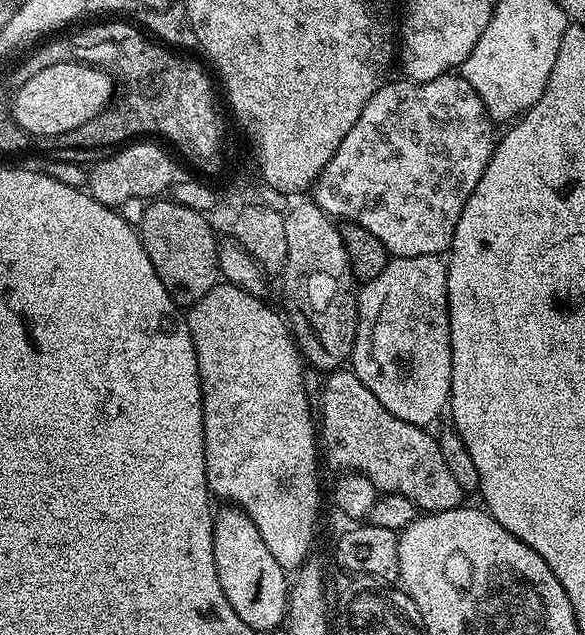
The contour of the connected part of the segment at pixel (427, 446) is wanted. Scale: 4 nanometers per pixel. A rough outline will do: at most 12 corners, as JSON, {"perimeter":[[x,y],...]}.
{"perimeter":[[351,370],[324,377],[323,460],[422,513],[462,507],[438,437]]}

